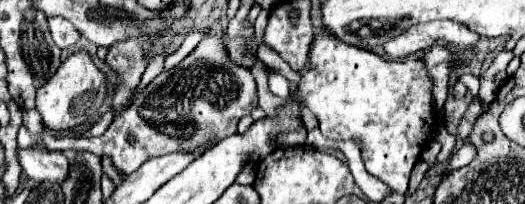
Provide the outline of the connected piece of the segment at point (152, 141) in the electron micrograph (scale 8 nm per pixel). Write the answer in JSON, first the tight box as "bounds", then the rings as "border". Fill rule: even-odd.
{"bounds":[17,22,258,176],"border":[[[214,22],[214,26],[210,28],[210,34],[206,40],[200,42],[200,46],[188,56],[184,58],[176,68],[162,72],[160,76],[156,76],[132,102],[132,106],[114,118],[114,122],[110,124],[110,128],[100,136],[100,138],[70,138],[70,136],[52,136],[48,132],[40,132],[40,136],[32,136],[32,132],[28,132],[24,125],[19,129],[17,135],[18,146],[30,146],[32,142],[44,144],[48,150],[90,150],[94,154],[100,156],[108,156],[111,158],[112,164],[116,166],[116,170],[122,176],[128,176],[130,172],[138,170],[146,160],[156,158],[156,156],[164,156],[170,152],[192,152],[198,146],[204,146],[208,142],[220,142],[228,136],[232,136],[236,132],[238,120],[246,114],[252,112],[252,108],[258,104],[258,96],[256,96],[256,82],[254,76],[246,70],[240,68],[236,64],[232,64],[228,60],[228,54],[224,50],[222,44],[222,32],[220,32],[220,22]],[[134,132],[136,142],[128,140],[128,134]]]}

